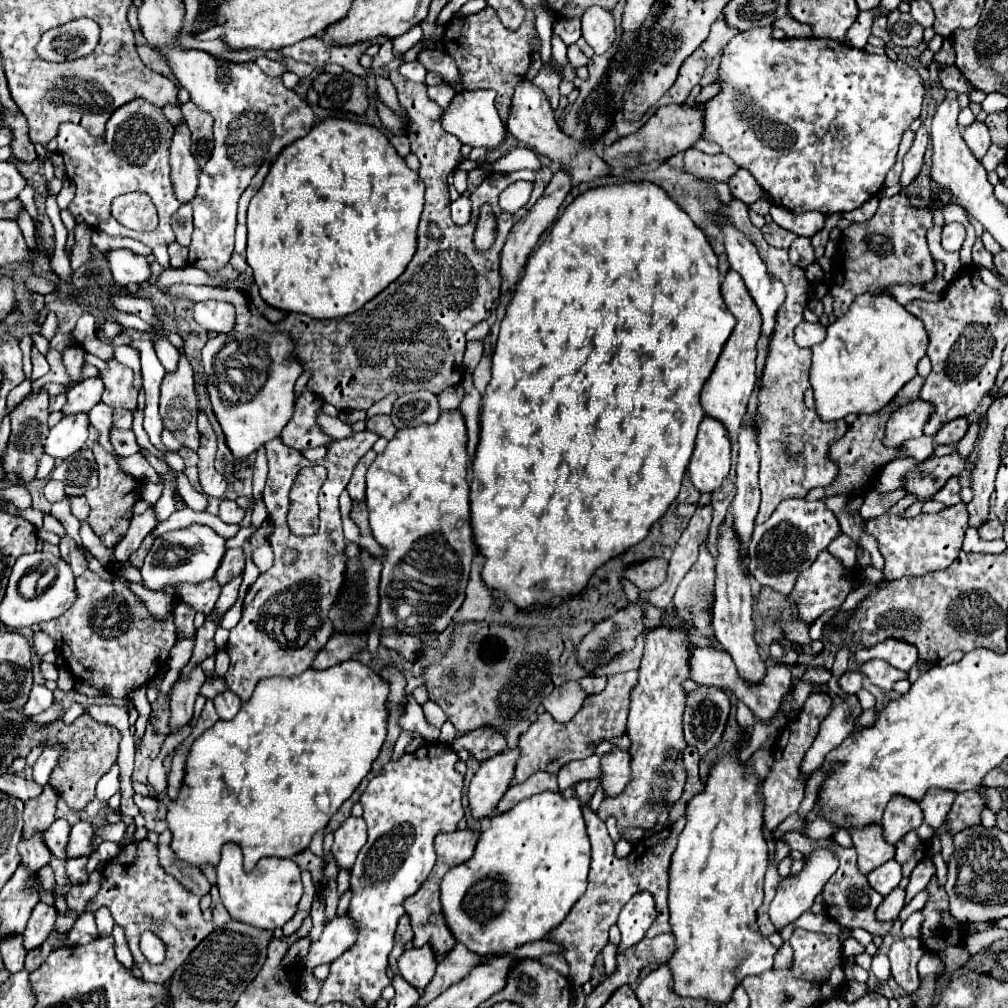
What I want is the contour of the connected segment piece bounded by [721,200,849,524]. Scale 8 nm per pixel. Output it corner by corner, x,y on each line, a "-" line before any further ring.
733,200
729,210
721,210
751,242
757,246
767,270
785,284
787,302
779,308
775,334
771,336
771,346
767,348
767,360
763,372
759,376
759,408
757,414
761,418
759,424
759,486
761,486
761,508
757,514
757,524
765,522
779,502
787,498
805,498
807,492
815,486
829,486
837,476
837,466
827,462
827,448
831,440
841,438
847,432
845,420
823,422
815,410
807,410
803,404
803,392
809,388
809,368
811,368
811,350
799,348
793,340
793,330
799,322
803,322
803,310
809,304
811,282
805,278
801,266
789,262
789,252
769,246
761,238
761,230
751,224
747,214
747,204
741,200

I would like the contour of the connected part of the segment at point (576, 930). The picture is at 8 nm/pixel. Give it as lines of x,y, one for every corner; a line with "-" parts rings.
591,802
583,806
583,816
587,822
587,832
591,838
591,870
589,870
589,886
587,892
573,904
571,912
567,918
549,932
549,940
559,944
563,948
563,956
571,968
569,980
575,986
583,986
585,982
591,980
593,972
593,962
595,956
605,948
609,942
609,928
617,922
617,916
621,908
633,898
635,892
649,890
655,896
659,916
655,920
655,926
647,930
647,938
655,938
659,934
665,934
671,930
669,924
669,910
667,910
667,890
669,890
669,864
671,864
671,854
675,852
677,838
685,826
685,818
679,822
655,832
653,836
641,840
633,852
627,858
617,858
615,856
615,844
607,834
605,822
591,810

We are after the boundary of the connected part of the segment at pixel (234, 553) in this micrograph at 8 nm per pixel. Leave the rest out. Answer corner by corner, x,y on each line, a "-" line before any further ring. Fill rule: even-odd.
231,548
225,552
223,556
223,562
215,574
215,580
223,586
227,584
231,578
243,574
243,568
245,568
245,552
241,548

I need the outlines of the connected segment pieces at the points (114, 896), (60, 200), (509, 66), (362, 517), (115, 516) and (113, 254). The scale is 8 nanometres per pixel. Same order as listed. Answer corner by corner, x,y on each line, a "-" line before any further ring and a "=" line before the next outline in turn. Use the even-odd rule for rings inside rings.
149,840
131,842
121,848
121,852
105,864
101,890
87,904
87,910
97,910
99,906
107,906
117,924
125,928
125,936
129,942
129,950
139,964
143,978
149,982
165,984
171,974
187,960
191,950
215,930
213,922
203,920
203,912
199,906
199,896
189,892
183,884
179,884
171,874
167,874
157,860
157,848
-
143,930
153,930
167,946
167,958
163,964
153,966
143,952
139,950
139,936
=
65,180
63,188
61,188
59,196
57,196
57,204
59,204
59,208
67,208
67,206
71,204
73,196
75,196
75,186
73,186
69,180
=
487,6
477,14
469,16
457,16
445,26
443,34
443,50
455,60
459,70
459,84
463,90
475,90
475,88
493,88
497,92
495,106
499,110
499,116
507,120
507,112
511,106
511,98
515,92
515,86
523,82
527,70
529,70
529,58
531,58
531,40
537,36
535,28
535,14
533,10
525,10
525,18
521,22
521,28
511,32
505,26
499,26
497,12
=
353,500
353,506
351,506
349,516
351,516
351,520
361,528
361,534
371,534
371,528
369,528
369,522
367,522
365,502
355,502
355,500
=
99,444
93,446
93,454
95,454
95,460
97,460
97,466
99,466
99,484
95,490
87,492
85,498
91,506
91,514
87,518
89,526
93,528
95,534
105,534
105,546
107,548
113,548
119,538
127,532
127,526
129,526
129,520
131,520
131,506
139,500
139,490
141,490
141,484
135,482
129,474
125,474
115,456
111,456
109,452
105,452
105,448
101,448
=
107,250
103,252
103,258
115,282
121,286
141,284
141,282
147,282
147,278
151,276
147,260
139,254
133,254
131,250

